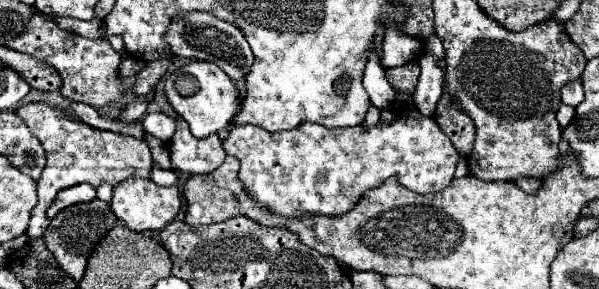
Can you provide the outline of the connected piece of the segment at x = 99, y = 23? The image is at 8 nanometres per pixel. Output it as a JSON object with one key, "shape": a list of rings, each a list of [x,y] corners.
{"shape":[[[45,16],[55,20],[61,29],[73,31],[77,35],[86,38],[100,38],[104,36],[103,21],[98,18],[94,18],[91,21],[81,21],[71,17]]]}

